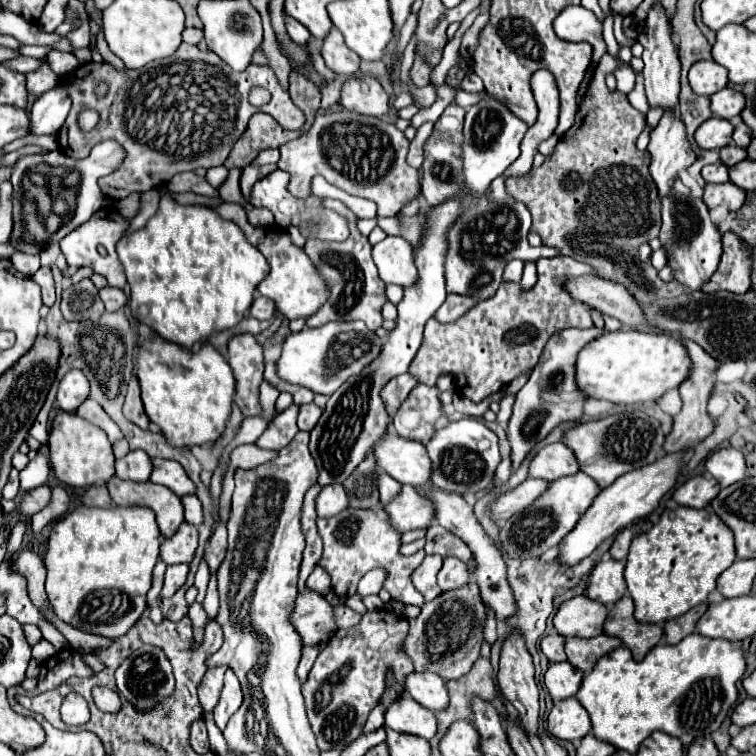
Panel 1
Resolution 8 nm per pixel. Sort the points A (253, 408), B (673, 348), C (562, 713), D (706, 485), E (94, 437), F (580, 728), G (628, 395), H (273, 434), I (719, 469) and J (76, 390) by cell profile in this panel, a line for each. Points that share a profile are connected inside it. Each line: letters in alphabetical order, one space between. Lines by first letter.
A
B G
C F
D
E
H
I
J

